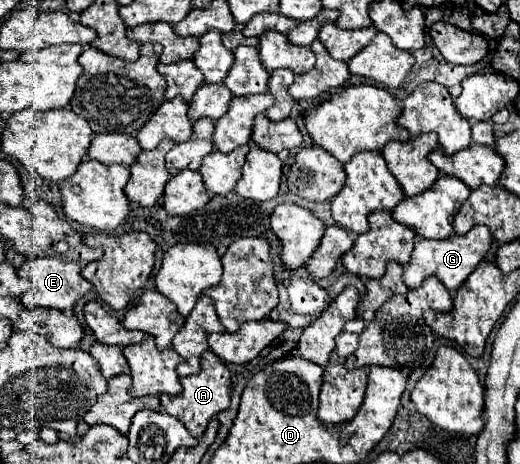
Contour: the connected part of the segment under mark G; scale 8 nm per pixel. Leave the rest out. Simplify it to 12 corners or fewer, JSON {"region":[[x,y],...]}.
{"region":[[486,225],[466,235],[420,239],[402,281],[434,275],[456,291],[492,245]]}

